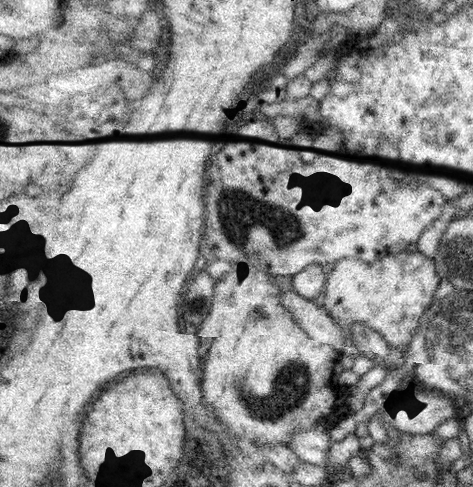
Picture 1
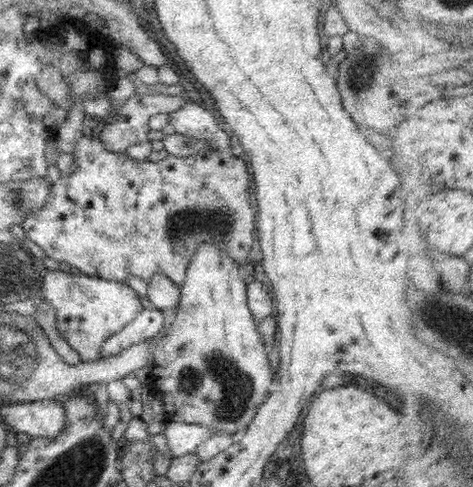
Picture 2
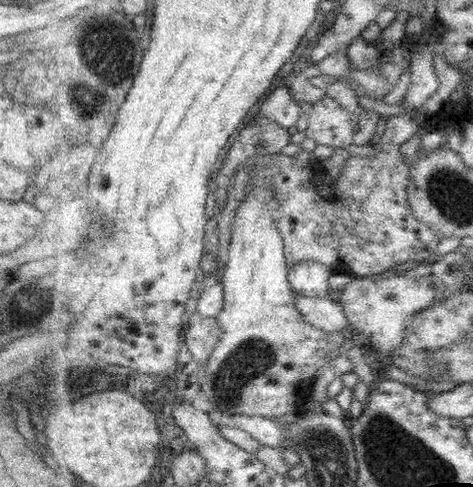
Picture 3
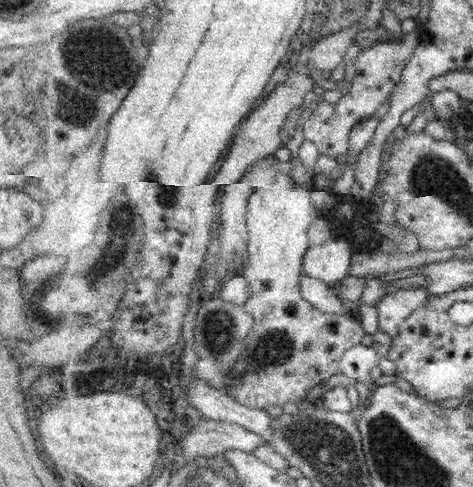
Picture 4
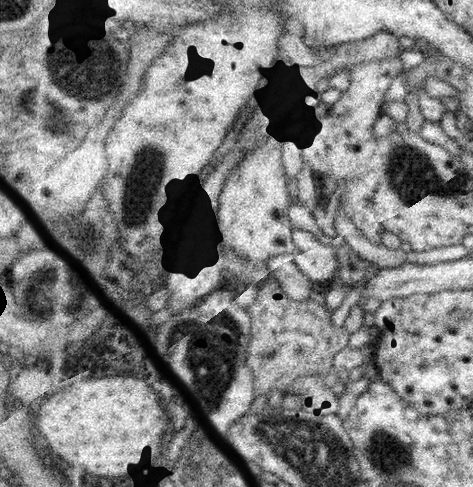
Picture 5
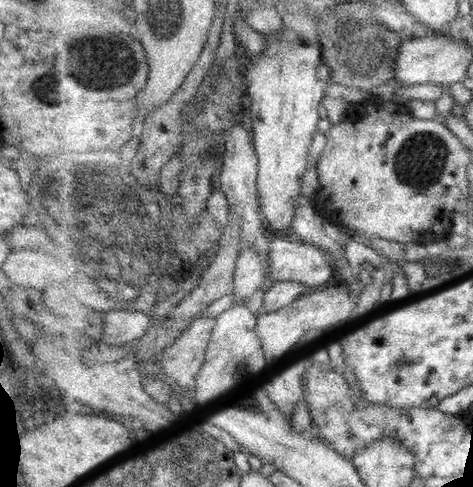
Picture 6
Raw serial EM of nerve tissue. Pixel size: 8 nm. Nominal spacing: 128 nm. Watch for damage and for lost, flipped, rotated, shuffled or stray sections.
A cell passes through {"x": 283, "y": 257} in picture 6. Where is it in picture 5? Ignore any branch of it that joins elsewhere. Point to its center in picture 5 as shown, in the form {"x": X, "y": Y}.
{"x": 320, "y": 261}

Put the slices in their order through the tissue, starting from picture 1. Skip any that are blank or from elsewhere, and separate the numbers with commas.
1, 2, 3, 4, 5, 6

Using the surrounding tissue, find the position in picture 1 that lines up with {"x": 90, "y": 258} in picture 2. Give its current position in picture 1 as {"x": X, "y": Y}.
{"x": 381, "y": 243}

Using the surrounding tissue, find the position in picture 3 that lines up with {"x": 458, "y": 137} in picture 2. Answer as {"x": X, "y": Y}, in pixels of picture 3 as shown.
{"x": 20, "y": 147}

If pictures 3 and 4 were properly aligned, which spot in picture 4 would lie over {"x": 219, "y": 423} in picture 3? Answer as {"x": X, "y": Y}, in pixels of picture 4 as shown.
{"x": 232, "y": 423}

